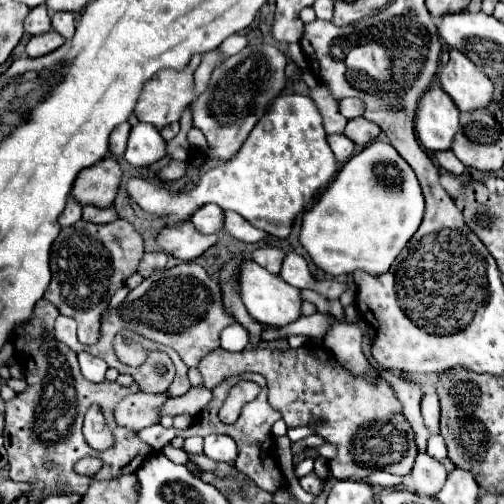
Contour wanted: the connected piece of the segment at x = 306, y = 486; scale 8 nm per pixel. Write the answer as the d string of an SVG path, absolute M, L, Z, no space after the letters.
M307 474L307 476L303 476L303 478L299 478L299 484L303 486L303 490L305 492L311 492L317 496L319 492L323 492L323 488L325 488L325 480L319 480L319 476L317 474Z

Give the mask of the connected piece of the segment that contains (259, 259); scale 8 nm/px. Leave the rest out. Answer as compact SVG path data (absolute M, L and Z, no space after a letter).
M261 248L261 250L255 250L251 258L259 266L267 268L271 274L279 274L281 264L283 264L283 258L285 258L285 252L281 248Z

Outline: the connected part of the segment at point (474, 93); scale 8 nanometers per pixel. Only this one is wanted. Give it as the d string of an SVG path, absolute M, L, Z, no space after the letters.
M451 50L449 64L439 72L441 88L461 112L487 108L493 98L493 82L459 50Z

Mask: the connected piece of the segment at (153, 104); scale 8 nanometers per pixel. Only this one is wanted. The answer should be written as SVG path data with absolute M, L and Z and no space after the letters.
M195 54L191 58L191 62L183 70L159 70L159 74L155 74L155 78L151 78L145 84L145 88L143 88L143 92L141 92L139 100L137 100L135 116L139 118L139 122L149 122L159 130L163 126L171 124L171 122L177 122L181 118L183 110L195 98L195 94L193 94L193 72L197 70L199 62L201 62L201 56Z

